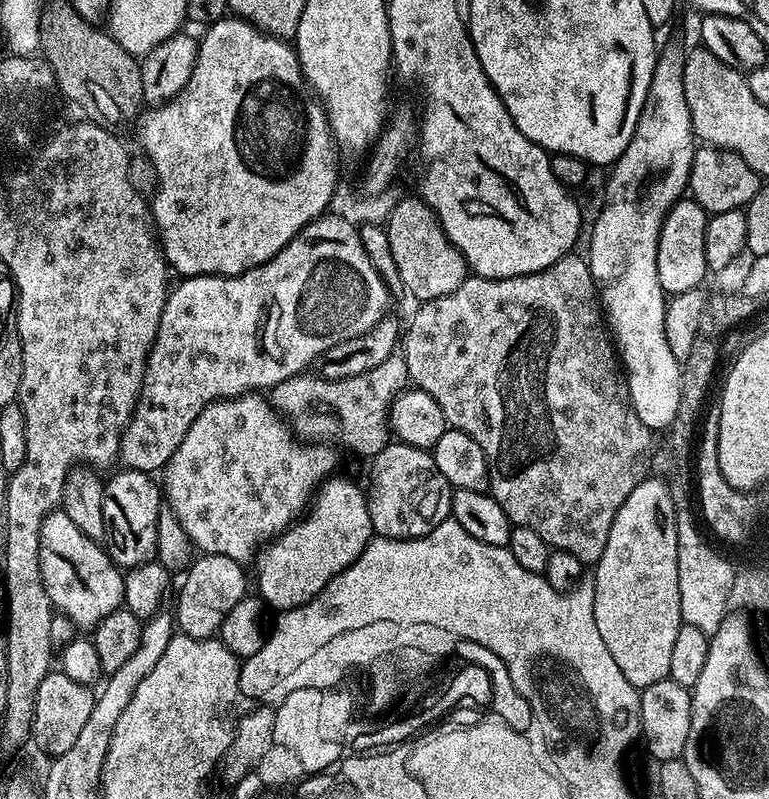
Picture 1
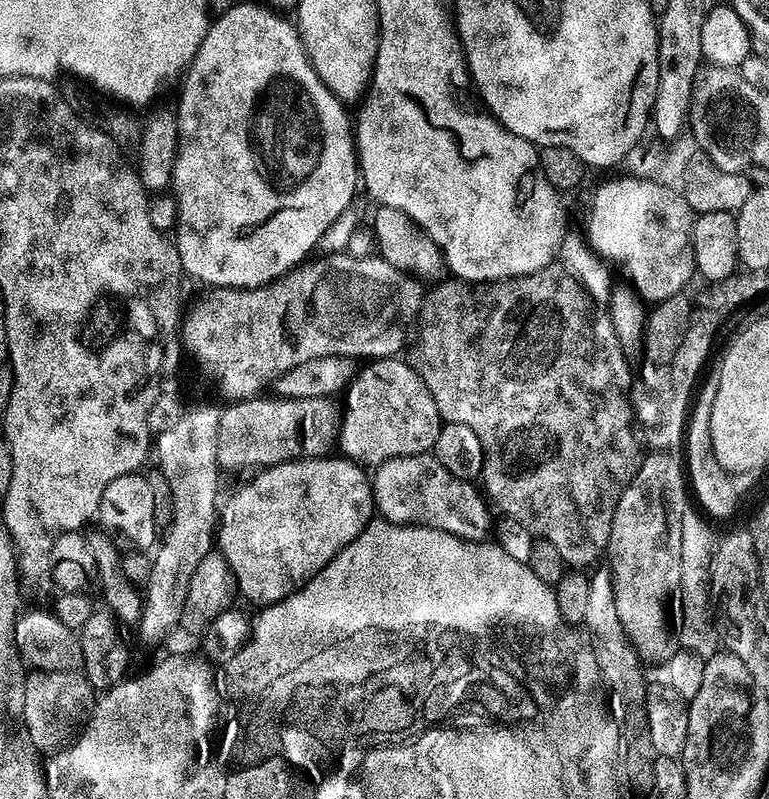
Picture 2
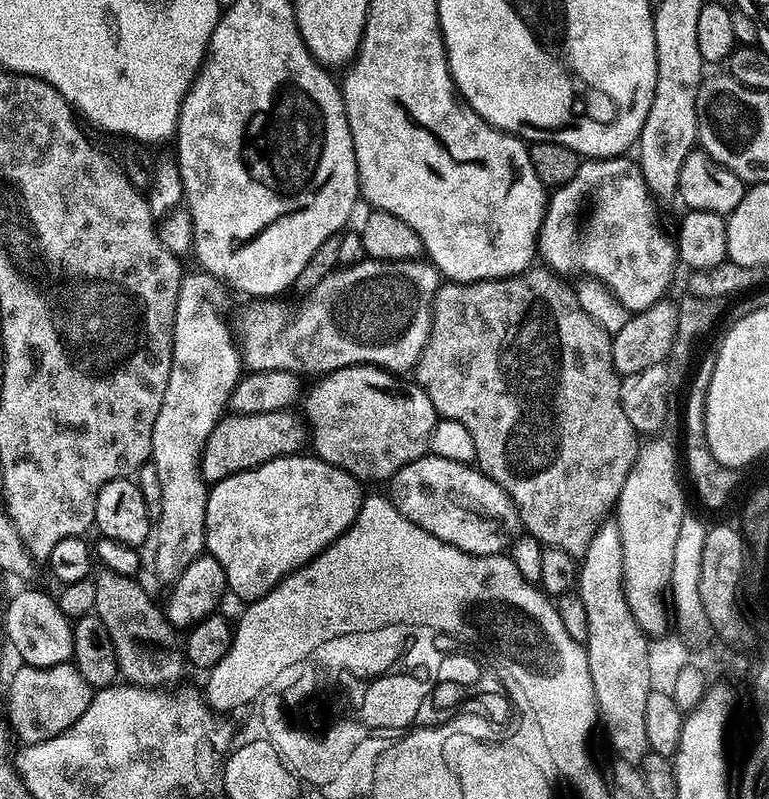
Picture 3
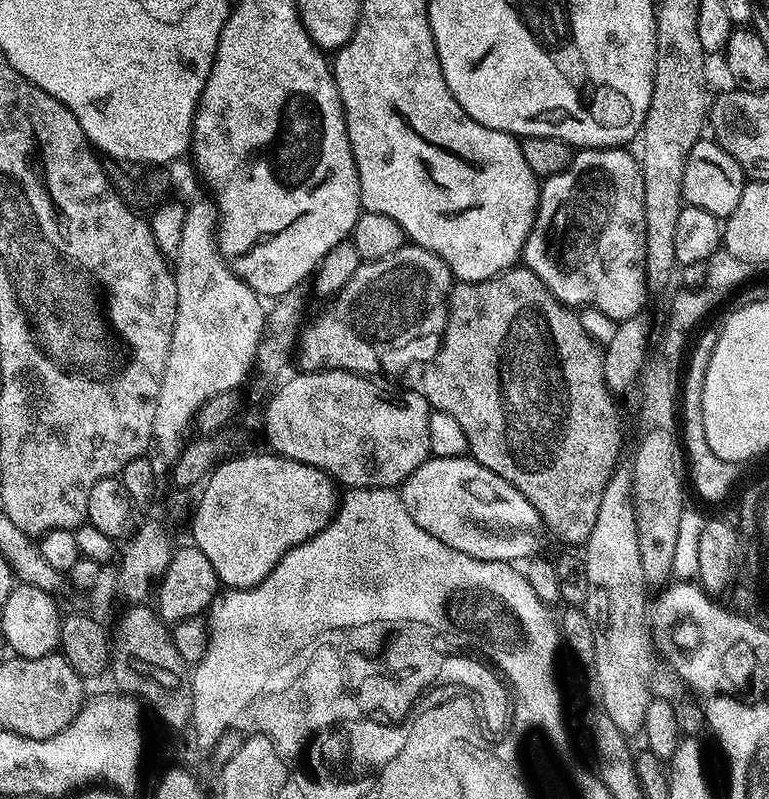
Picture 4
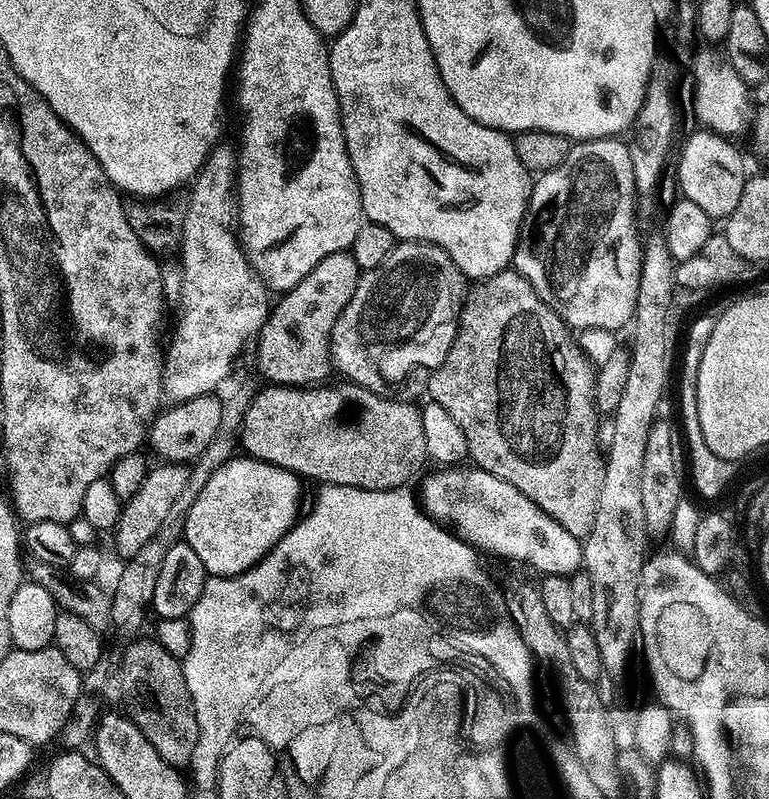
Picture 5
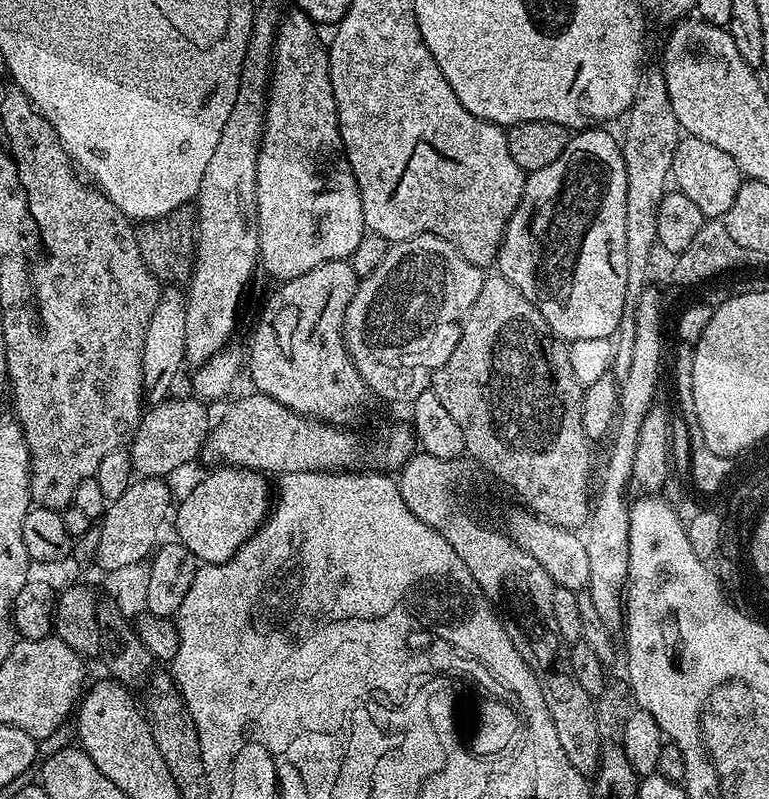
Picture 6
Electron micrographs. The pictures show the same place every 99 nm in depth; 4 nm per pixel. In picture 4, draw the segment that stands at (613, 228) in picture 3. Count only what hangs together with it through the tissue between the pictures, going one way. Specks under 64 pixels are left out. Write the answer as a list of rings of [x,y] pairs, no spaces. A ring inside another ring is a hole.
[[[624,146],[582,148],[573,155],[564,172],[547,177],[540,185],[540,205],[536,223],[524,243],[523,263],[542,278],[542,282],[564,304],[593,306],[616,321],[629,320],[645,310],[648,287],[648,247],[644,179],[639,159]]]

